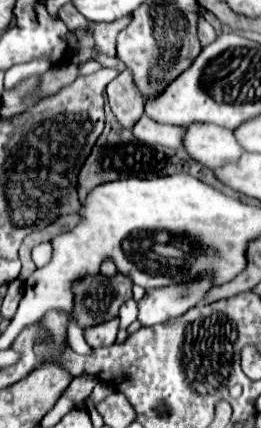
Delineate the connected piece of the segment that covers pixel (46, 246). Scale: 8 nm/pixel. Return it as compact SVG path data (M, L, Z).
M40 243L32 249L32 259L36 263L36 267L44 267L52 257L52 245L50 243Z

